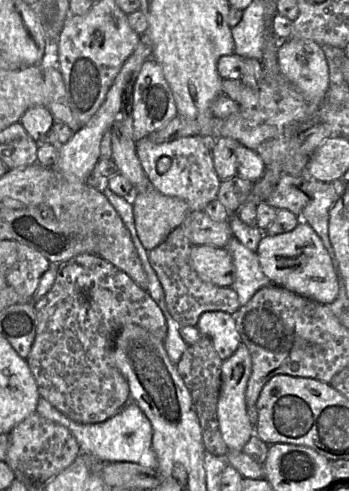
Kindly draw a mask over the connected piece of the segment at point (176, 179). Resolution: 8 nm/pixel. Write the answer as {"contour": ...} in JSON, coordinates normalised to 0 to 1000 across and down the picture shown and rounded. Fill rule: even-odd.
{"contour":[[[536,277],[473,291],[447,291],[433,279],[415,279],[390,289],[390,305],[407,342],[438,381],[461,395],[521,405],[547,432],[585,430],[587,422],[622,403],[633,377],[610,332],[605,291],[576,277]],[[461,320],[487,320],[487,344],[458,354],[450,332]]]}

